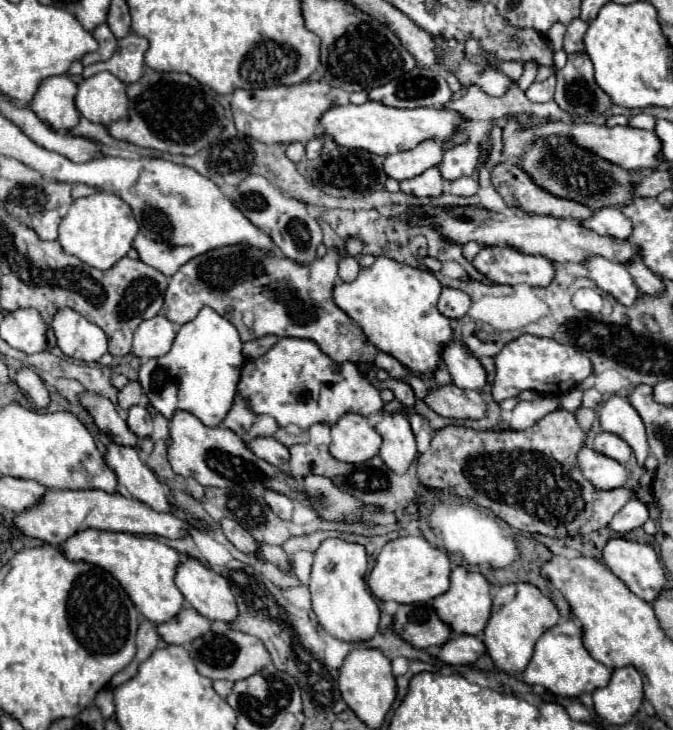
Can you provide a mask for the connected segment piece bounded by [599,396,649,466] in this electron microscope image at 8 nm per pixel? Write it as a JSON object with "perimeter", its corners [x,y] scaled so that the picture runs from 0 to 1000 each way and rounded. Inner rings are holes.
{"perimeter":[[[908,542],[890,562],[890,578],[899,592],[908,592],[926,600],[944,619],[947,633],[952,638],[958,636],[958,627],[964,625],[958,584],[949,567],[944,567],[944,559],[932,551],[932,545]]]}

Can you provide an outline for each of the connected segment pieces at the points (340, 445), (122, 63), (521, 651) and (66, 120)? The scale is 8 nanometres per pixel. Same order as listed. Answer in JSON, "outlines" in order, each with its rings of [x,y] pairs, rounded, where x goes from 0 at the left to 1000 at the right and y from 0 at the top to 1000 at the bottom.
{"outlines":[[[[513,567],[492,584],[492,625],[507,633],[545,633],[563,619],[566,597],[533,567]]],[[[192,44],[186,52],[174,58],[174,68],[162,82],[129,90],[123,96],[123,104],[132,107],[135,101],[159,96],[186,115],[204,112],[212,101],[212,74],[215,71],[218,71],[218,55]]],[[[753,800],[736,811],[733,838],[727,855],[718,866],[718,879],[724,885],[727,899],[736,912],[747,921],[777,921],[783,907],[789,904],[795,879],[801,871],[825,858],[831,849],[831,838],[816,819],[810,819],[801,805],[789,800]]],[[[73,104],[55,121],[43,148],[76,178],[105,178],[117,167],[111,151],[111,112],[103,104]]]]}

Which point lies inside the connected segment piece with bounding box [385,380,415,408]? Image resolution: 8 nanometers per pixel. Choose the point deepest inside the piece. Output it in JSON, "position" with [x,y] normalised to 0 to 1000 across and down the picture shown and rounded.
{"position":[599,538]}

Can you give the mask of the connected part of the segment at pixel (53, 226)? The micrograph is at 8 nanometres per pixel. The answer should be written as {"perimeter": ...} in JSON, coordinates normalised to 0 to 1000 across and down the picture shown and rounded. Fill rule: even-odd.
{"perimeter":[[[67,288],[67,290],[52,290],[34,301],[37,310],[55,318],[61,329],[85,329],[85,310],[91,304],[91,296],[85,288]]]}

